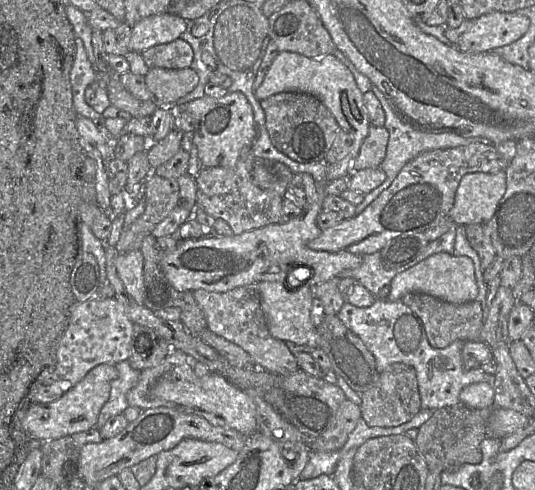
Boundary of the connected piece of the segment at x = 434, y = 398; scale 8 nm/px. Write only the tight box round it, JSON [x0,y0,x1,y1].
[337,298,495,472]

